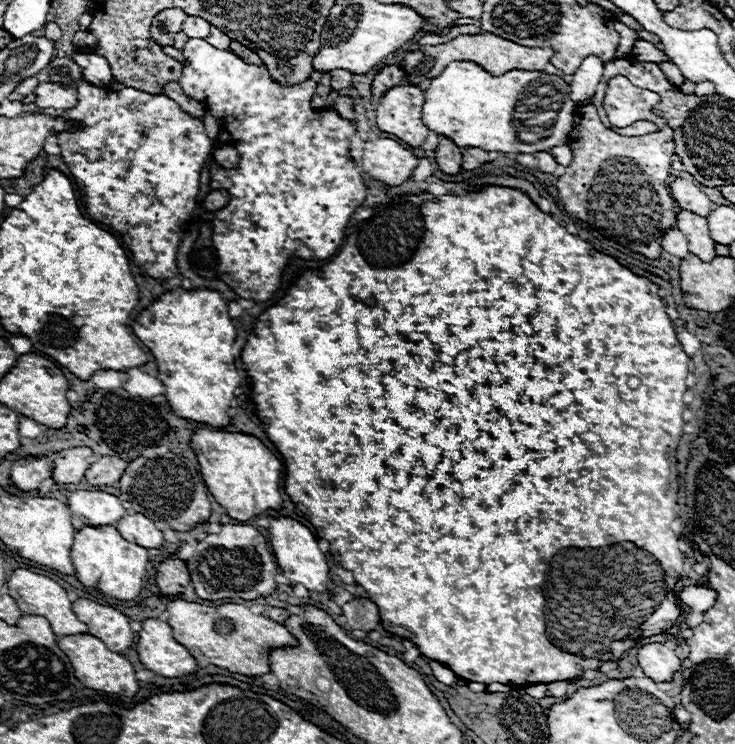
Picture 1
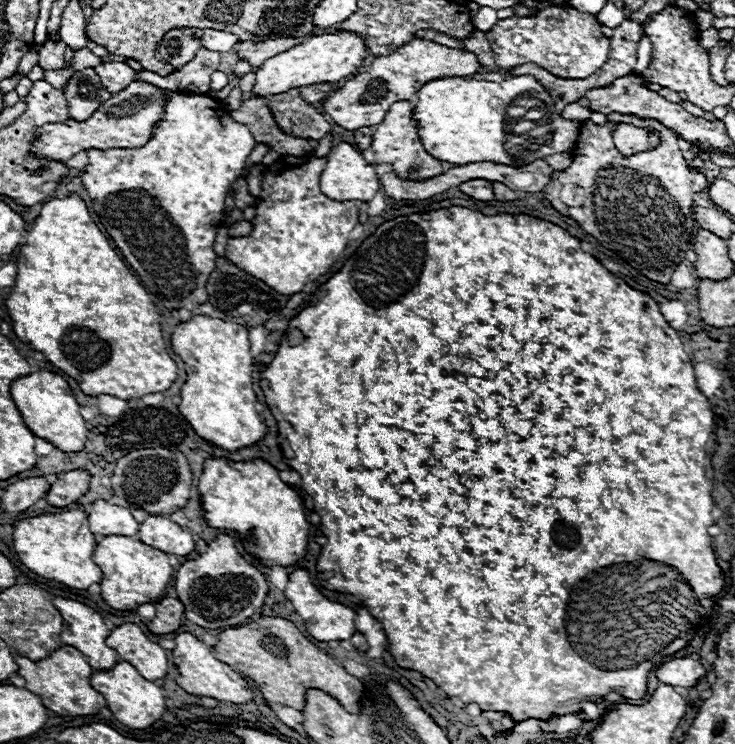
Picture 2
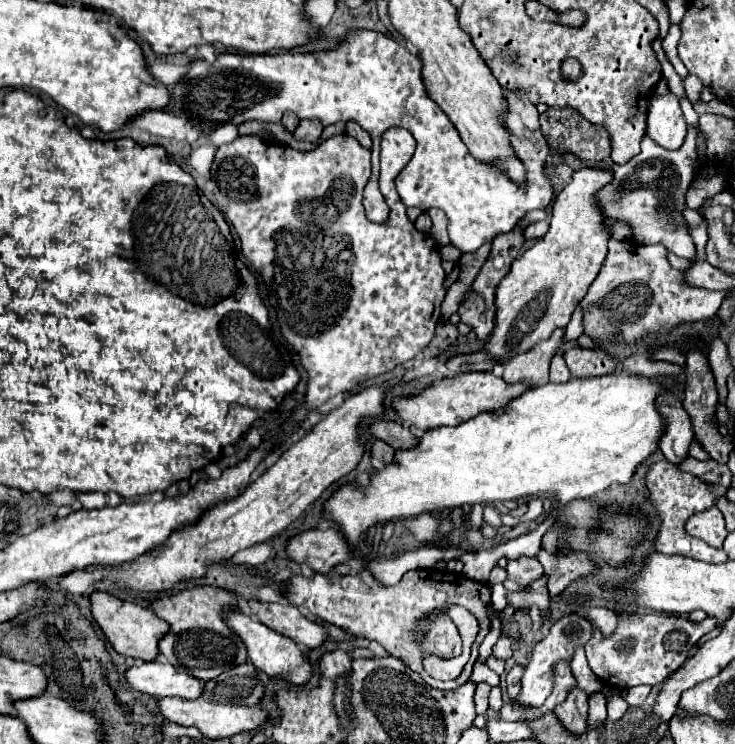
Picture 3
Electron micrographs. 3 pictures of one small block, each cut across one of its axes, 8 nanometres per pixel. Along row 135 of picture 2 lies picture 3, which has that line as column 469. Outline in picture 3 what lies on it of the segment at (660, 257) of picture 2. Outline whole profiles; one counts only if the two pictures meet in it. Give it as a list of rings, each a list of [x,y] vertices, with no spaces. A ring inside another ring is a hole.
[[[410,570],[402,576],[402,580],[396,586],[382,586],[368,572],[362,572],[362,578],[350,574],[332,576],[332,578],[326,578],[324,574],[314,574],[314,576],[298,574],[298,576],[290,576],[284,582],[284,590],[280,590],[280,596],[284,596],[290,604],[302,606],[308,612],[316,614],[320,620],[330,622],[354,636],[376,640],[386,648],[388,654],[404,660],[410,670],[418,672],[426,680],[426,684],[440,690],[454,690],[470,678],[472,664],[478,658],[478,646],[482,644],[484,636],[490,632],[490,620],[486,614],[486,604],[490,602],[490,586],[468,580],[464,574],[456,574],[448,570]],[[450,604],[464,606],[468,612],[472,612],[480,622],[480,634],[476,636],[476,642],[472,646],[472,664],[466,664],[456,680],[440,682],[424,672],[422,652],[430,652],[442,658],[452,658],[460,654],[460,634],[454,632],[452,620],[446,614],[442,614],[442,610],[446,610]],[[426,614],[434,614],[434,620],[424,642],[416,644],[410,632],[416,620],[424,618]]]

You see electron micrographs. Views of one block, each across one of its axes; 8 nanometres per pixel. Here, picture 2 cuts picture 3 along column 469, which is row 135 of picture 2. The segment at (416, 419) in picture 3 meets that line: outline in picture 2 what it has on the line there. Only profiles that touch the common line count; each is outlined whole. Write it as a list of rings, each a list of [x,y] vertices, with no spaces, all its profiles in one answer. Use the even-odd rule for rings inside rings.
[[[400,102],[400,104],[392,104],[392,108],[388,110],[388,116],[374,128],[372,134],[372,150],[376,152],[376,162],[384,164],[390,162],[396,170],[398,176],[404,178],[412,178],[412,180],[426,180],[432,176],[438,176],[440,172],[444,172],[442,162],[432,158],[418,136],[418,122],[412,118],[414,112],[414,104],[412,102]]]

